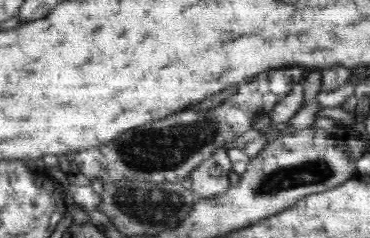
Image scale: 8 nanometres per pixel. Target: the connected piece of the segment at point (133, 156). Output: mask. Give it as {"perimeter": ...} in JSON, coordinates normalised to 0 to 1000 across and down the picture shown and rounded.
{"perimeter":[[[811,286],[730,294],[697,311],[686,345],[659,353],[627,403],[616,395],[589,445],[503,462],[449,504],[343,546],[330,571],[254,626],[189,643],[168,664],[157,655],[162,706],[176,723],[186,773],[205,782],[238,782],[251,748],[268,748],[281,769],[324,756],[489,769],[557,664],[568,664],[581,630],[681,546],[681,521],[697,487],[730,479],[741,445],[784,395],[795,353],[822,332],[816,311],[822,294]]]}

